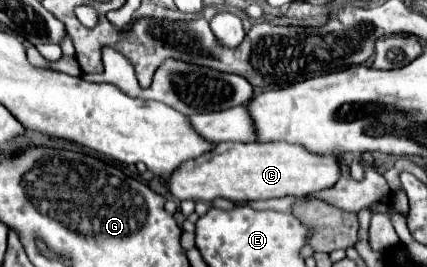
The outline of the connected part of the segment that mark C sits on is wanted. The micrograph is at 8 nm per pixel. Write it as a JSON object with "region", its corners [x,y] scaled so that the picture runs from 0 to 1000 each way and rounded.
{"region":[[[667,528],[649,536],[513,536],[499,566],[429,610],[400,663],[396,663],[396,715],[419,745],[471,745],[471,753],[499,753],[504,738],[527,738],[546,760],[578,760],[602,745],[635,745],[635,738],[714,738],[756,708],[780,700],[799,663],[799,581],[742,581],[710,558],[710,543],[681,543]]]}

